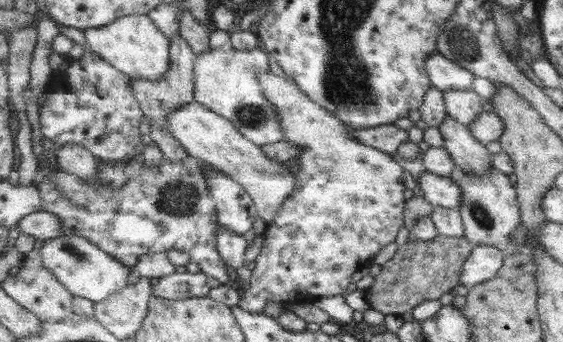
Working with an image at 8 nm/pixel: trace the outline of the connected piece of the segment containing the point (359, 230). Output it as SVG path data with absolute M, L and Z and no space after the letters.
M258 72L257 80L280 114L286 140L302 150L296 173L298 186L275 220L266 224L250 284L239 302L239 308L247 312L263 313L269 302L308 303L316 298L340 296L347 291L353 274L368 266L387 244L395 242L399 230L407 226L404 220L407 200L403 192L411 184L408 173L395 162L391 153L359 142L347 124L323 105L312 101L293 80L269 72Z

